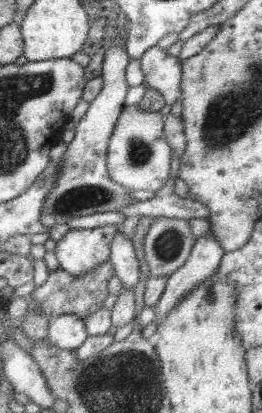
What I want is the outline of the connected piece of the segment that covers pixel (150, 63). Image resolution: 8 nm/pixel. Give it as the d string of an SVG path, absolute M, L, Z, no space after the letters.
M151 46L138 60L143 80L148 83L150 89L163 95L167 105L171 105L177 98L181 99L181 66L175 56L168 55L164 49L157 46Z

